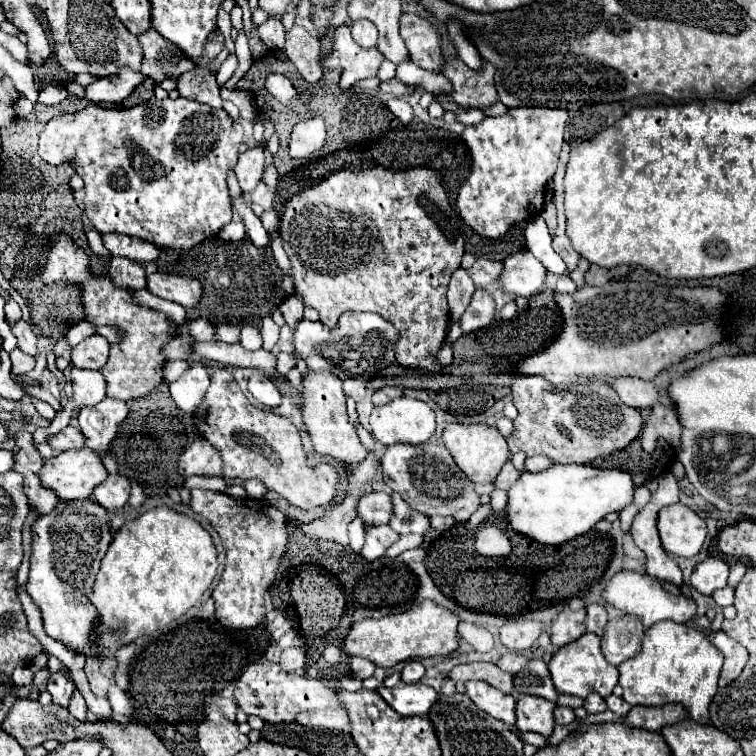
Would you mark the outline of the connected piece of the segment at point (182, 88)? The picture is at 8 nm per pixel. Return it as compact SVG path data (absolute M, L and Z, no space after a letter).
M194 67L192 71L180 75L176 89L180 97L194 99L210 107L222 107L222 97L220 97L220 87L216 83L216 77L202 67Z

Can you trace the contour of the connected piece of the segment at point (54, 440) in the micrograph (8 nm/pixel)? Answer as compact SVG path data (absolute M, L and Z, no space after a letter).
M66 427L66 429L62 429L58 435L54 435L54 437L50 437L48 439L48 443L52 445L52 449L54 451L68 451L68 449L82 449L84 447L84 443L86 443L86 437L84 437L84 433L80 431L80 429L76 429L76 427Z

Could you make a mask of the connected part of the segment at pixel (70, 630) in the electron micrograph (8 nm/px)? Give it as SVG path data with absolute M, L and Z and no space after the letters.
M60 501L60 507L56 507L56 511L52 511L52 515L44 515L44 519L36 519L34 523L32 523L32 557L30 557L30 577L28 577L28 593L30 593L30 597L36 601L36 605L40 607L40 611L42 611L42 619L44 619L44 631L52 637L52 639L56 639L56 641L60 641L60 643L64 643L70 651L74 651L74 653L82 653L82 655L86 655L86 649L96 649L96 641L98 641L98 633L96 633L96 629L100 627L100 613L96 611L96 607L90 603L90 595L92 595L92 585L94 585L94 579L96 579L96 573L98 573L98 569L100 569L100 561L102 561L102 557L104 557L104 553L106 553L106 549L108 549L108 545L110 545L110 541L112 541L112 531L110 531L110 515L108 515L108 511L104 509L104 507L100 507L96 501Z

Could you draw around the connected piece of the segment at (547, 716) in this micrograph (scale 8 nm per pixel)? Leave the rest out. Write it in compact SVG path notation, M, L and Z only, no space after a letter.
M518 695L516 701L516 727L522 733L536 731L542 735L550 735L554 729L554 711L556 703L540 697Z

